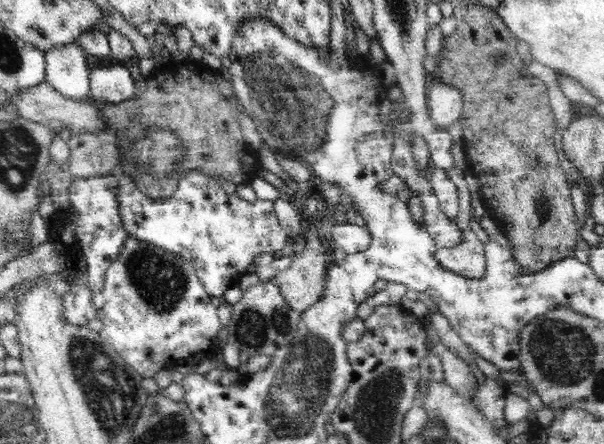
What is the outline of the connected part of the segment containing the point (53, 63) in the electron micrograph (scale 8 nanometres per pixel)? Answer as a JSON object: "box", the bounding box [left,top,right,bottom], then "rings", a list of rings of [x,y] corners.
{"box":[45,42,92,98],"rings":[[[74,42],[46,51],[45,81],[65,98],[87,97],[92,70],[85,55]]]}

